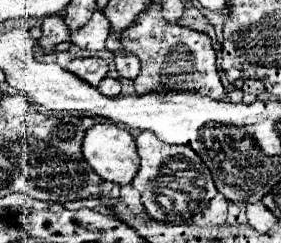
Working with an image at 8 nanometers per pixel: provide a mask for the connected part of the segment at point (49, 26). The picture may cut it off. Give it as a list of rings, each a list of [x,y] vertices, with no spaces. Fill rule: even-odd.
[[[49,16],[42,24],[42,36],[38,40],[44,53],[52,53],[55,46],[63,40],[69,40],[69,30],[65,24],[61,24],[61,16]]]

